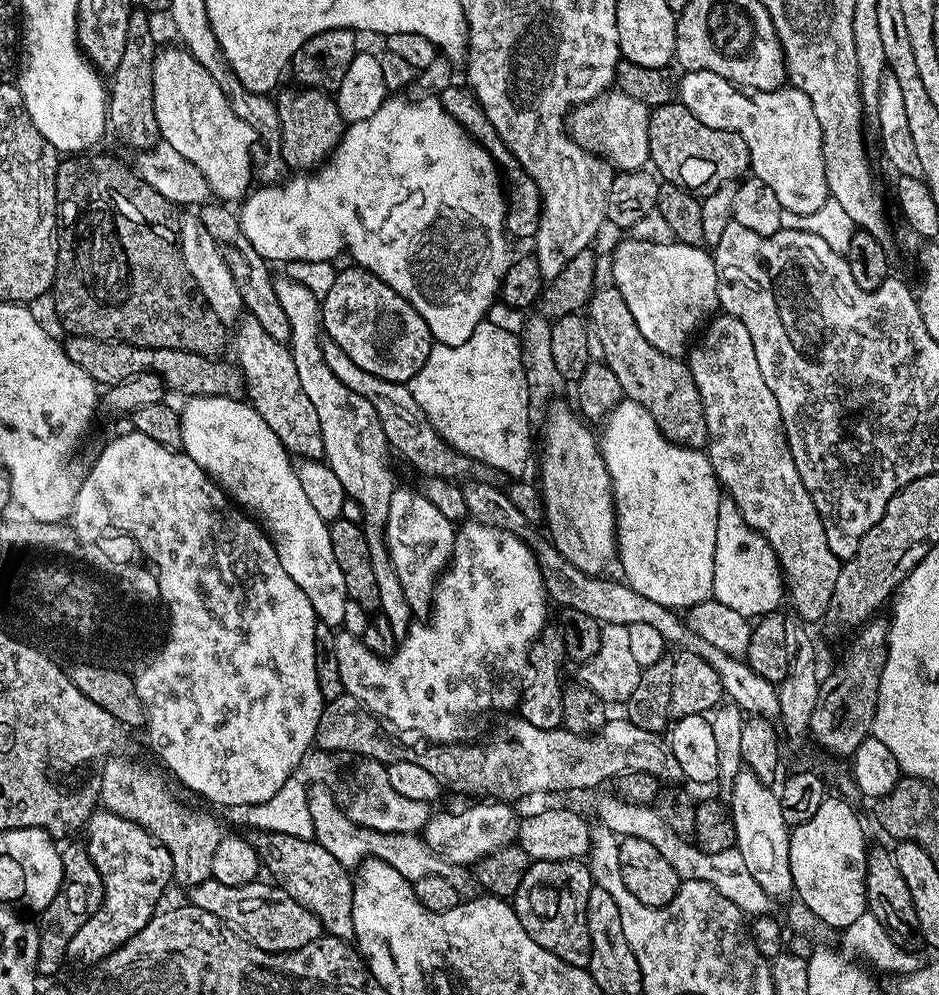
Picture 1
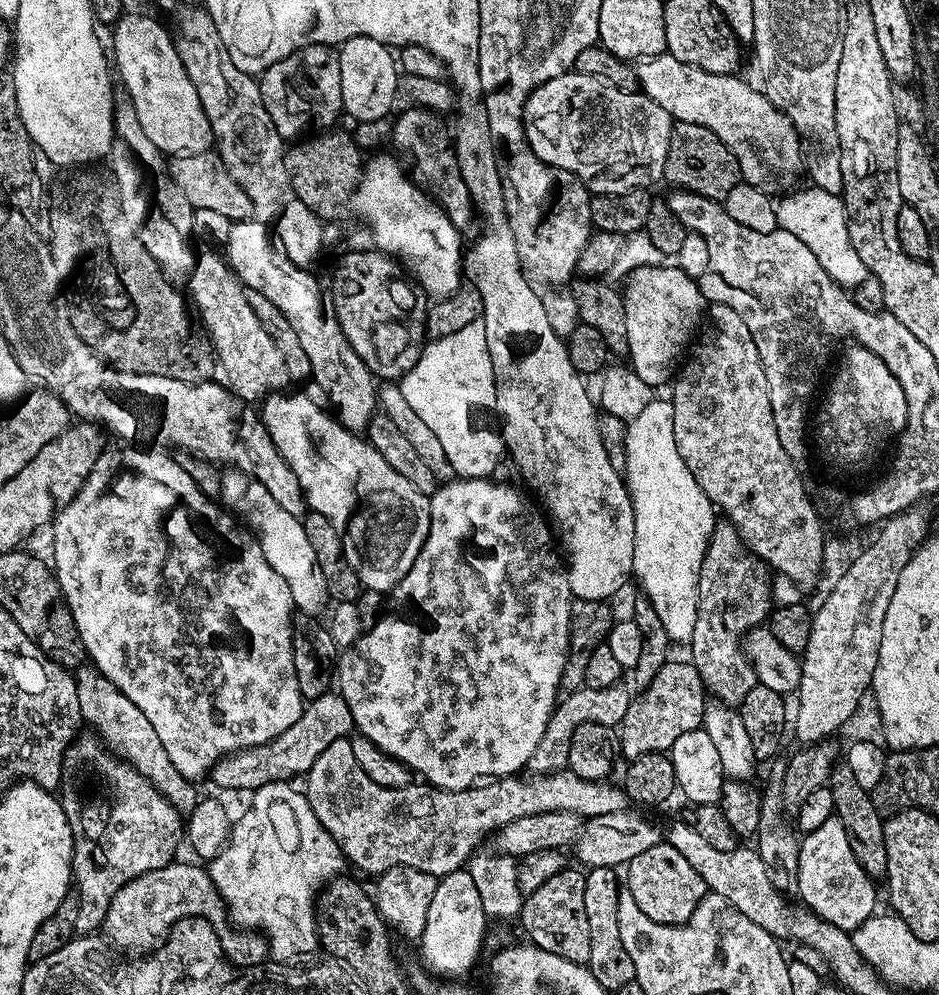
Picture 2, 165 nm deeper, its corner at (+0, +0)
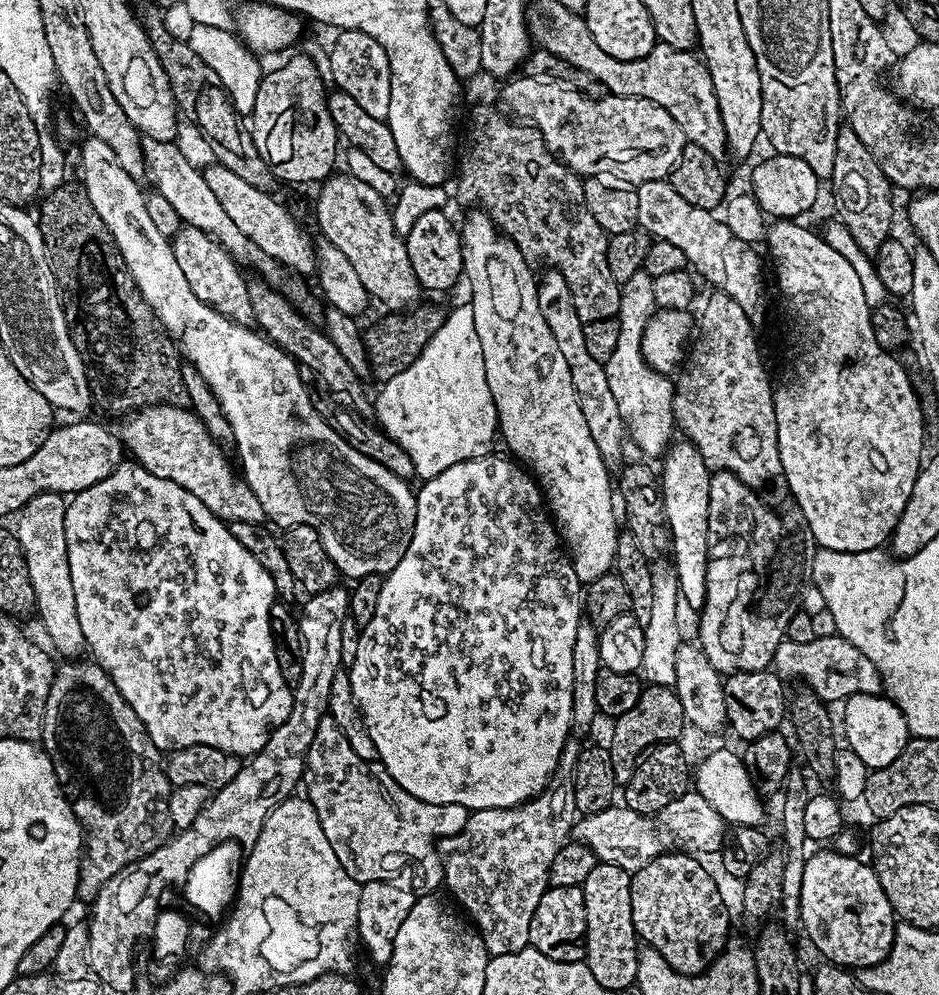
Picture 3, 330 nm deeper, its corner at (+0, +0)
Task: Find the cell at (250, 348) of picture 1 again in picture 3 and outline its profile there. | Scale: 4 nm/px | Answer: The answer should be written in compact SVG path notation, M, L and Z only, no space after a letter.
M187 226L181 227L180 231L171 237L171 243L175 261L183 271L183 276L190 282L190 288L197 298L234 323L251 325L253 318L248 280L243 276L245 273L241 265L232 259L230 253L212 236Z

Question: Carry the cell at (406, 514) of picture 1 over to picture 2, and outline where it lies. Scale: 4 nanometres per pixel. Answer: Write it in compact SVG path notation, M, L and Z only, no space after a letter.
M292 391L269 395L262 404L262 419L274 446L298 478L305 505L313 512L326 514L326 518L334 522L334 530L338 530L342 538L346 562L356 568L364 588L385 594L391 593L391 588L399 589L428 537L429 497L423 496L406 478L402 478L363 435L341 426L335 415L310 402L303 391Z

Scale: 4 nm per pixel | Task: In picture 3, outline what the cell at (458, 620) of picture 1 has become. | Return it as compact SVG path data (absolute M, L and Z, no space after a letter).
M490 454L479 456L473 460L458 462L454 466L450 466L450 470L442 470L425 480L428 481L421 488L418 488L416 492L416 521L414 522L414 534L410 538L410 546L402 558L402 562L398 562L398 566L394 566L394 570L383 577L384 585L382 586L382 594L378 594L378 606L374 609L374 618L370 618L368 625L360 629L358 654L347 669L350 686L354 690L354 698L360 707L360 716L364 719L366 730L370 734L370 738L374 738L374 746L376 747L379 763L383 764L385 770L394 778L394 782L398 782L398 786L402 786L402 790L414 794L414 798L418 798L422 802L457 804L458 806L466 806L469 810L517 808L519 804L525 804L536 793L543 792L547 788L548 781L551 780L552 774L560 761L562 750L565 744L569 743L570 736L568 736L568 731L573 731L574 728L572 723L574 638L578 634L578 626L582 623L582 585L565 545L562 543L562 537L557 525L554 523L553 517L546 507L546 501L542 495L539 483L515 459L503 460L502 458L494 458Z

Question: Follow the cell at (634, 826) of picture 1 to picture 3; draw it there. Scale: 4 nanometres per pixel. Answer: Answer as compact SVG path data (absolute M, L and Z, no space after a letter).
M330 718L324 719L318 726L318 734L314 734L314 742L310 742L308 751L308 767L304 769L303 783L308 784L306 798L314 806L318 814L318 822L322 822L322 830L330 846L334 846L334 854L338 854L338 862L358 883L368 884L371 880L380 880L380 856L388 856L388 860L396 860L392 864L392 874L400 874L405 870L409 877L424 876L424 884L410 884L411 891L416 894L432 894L444 883L444 862L438 851L438 842L448 836L458 834L466 826L470 810L457 804L431 804L414 798L385 770L383 764L358 758L354 750L350 750L350 742L346 742L346 734L338 730L336 723Z

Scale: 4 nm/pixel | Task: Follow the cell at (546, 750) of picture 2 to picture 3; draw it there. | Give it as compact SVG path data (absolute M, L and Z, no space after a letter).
M575 742L565 744L560 761L552 774L551 780L548 781L547 788L543 792L536 793L531 800L527 800L525 804L519 804L517 808L491 808L490 810L475 810L469 815L466 826L458 834L448 836L446 839L439 841L438 851L444 862L444 883L445 889L452 891L452 896L472 915L471 923L474 925L480 937L484 940L484 950L489 957L501 956L502 954L514 954L518 950L529 947L528 939L530 938L530 922L534 918L534 910L538 910L538 902L542 898L542 894L548 891L550 885L548 883L548 875L550 874L550 866L554 862L554 858L560 853L565 844L569 843L570 837L573 835L578 813L575 808L574 792L572 788L572 776L575 770L575 764L581 752L581 745Z

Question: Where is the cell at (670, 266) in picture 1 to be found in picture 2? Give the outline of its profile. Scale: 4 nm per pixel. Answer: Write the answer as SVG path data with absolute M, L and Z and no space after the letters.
M664 267L635 269L631 273L628 292L626 288L623 293L629 363L638 378L653 388L665 383L666 386L673 379L681 358L706 316L703 287L682 269Z

